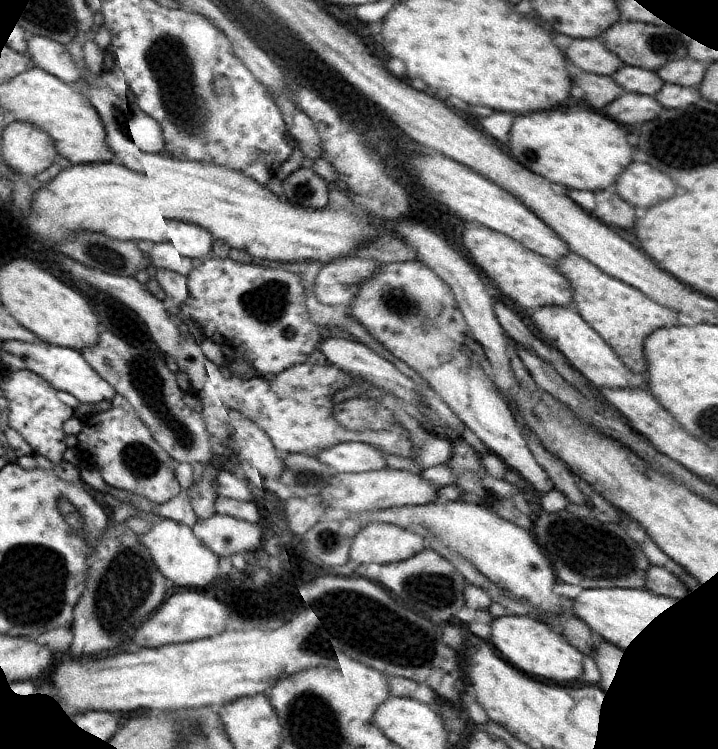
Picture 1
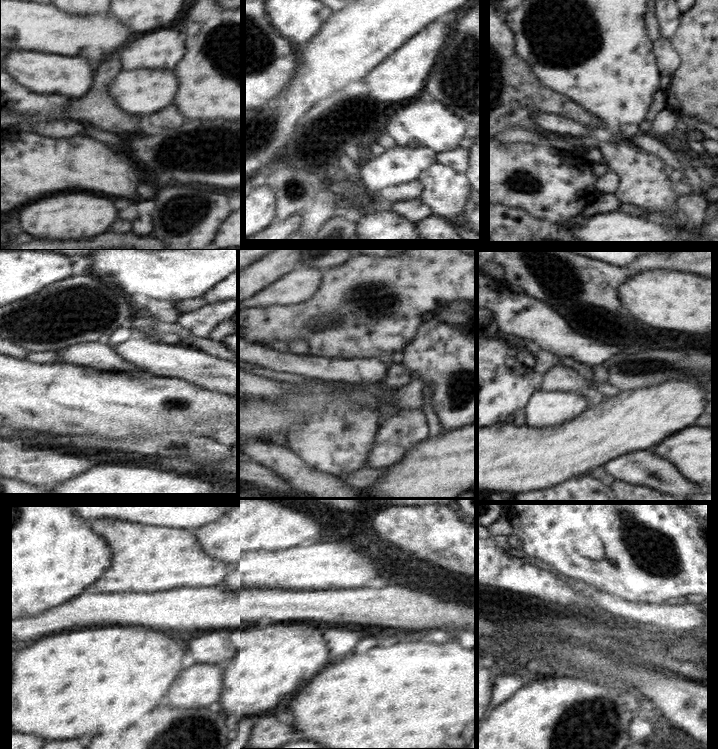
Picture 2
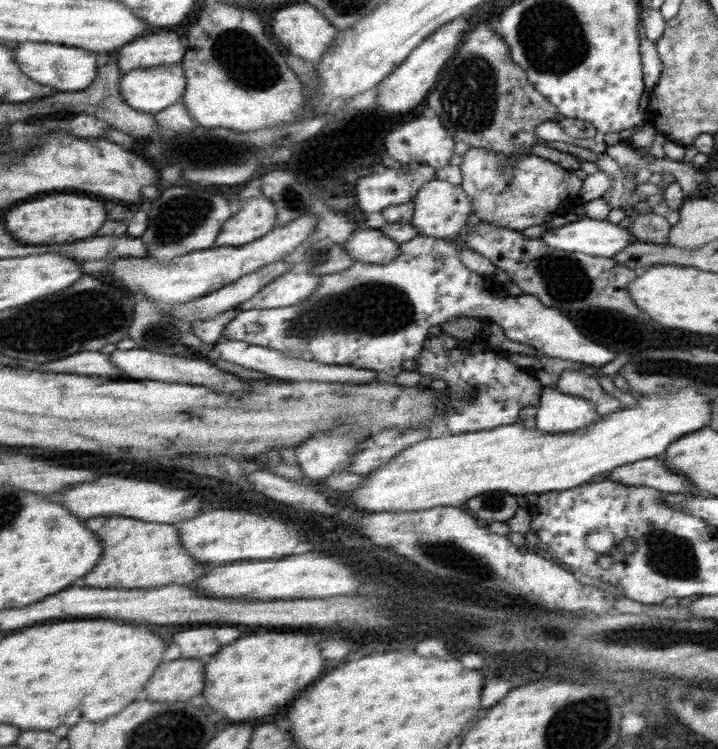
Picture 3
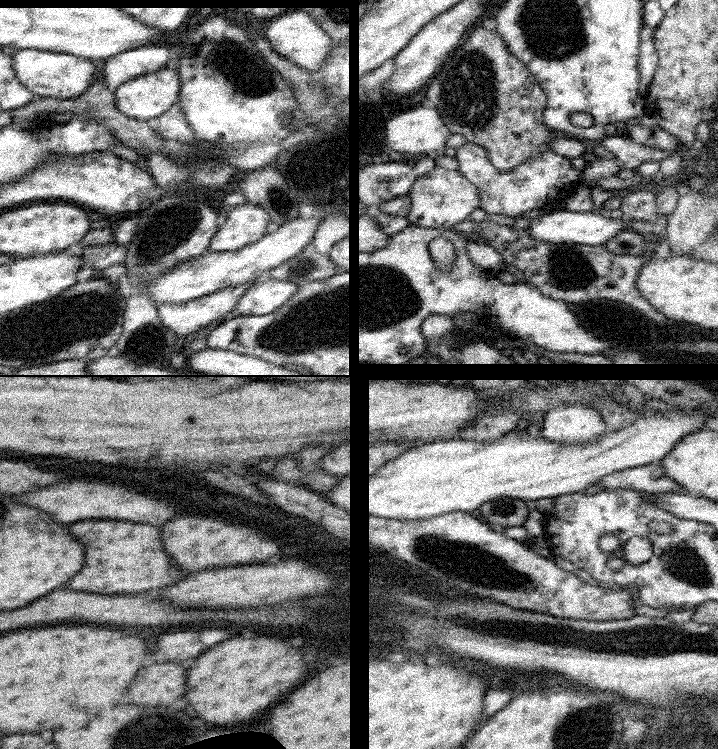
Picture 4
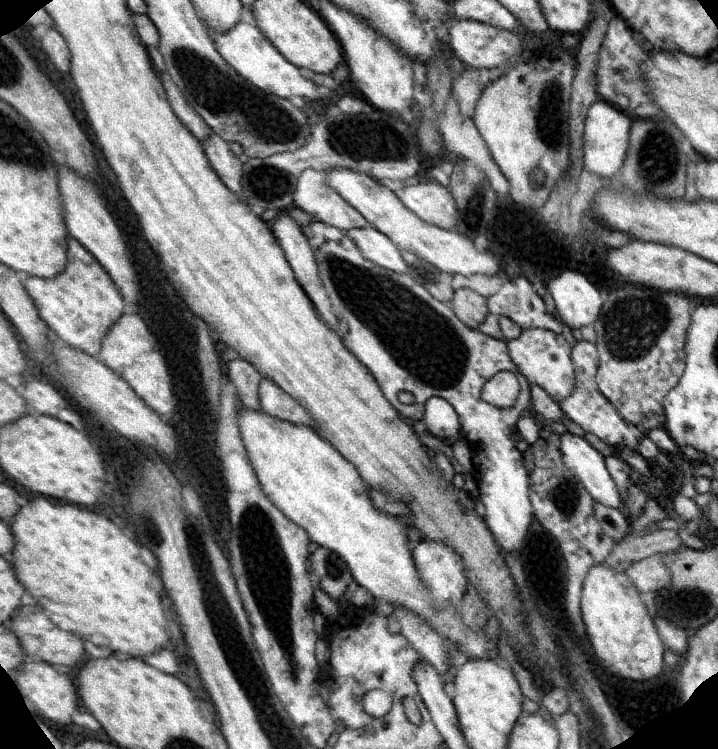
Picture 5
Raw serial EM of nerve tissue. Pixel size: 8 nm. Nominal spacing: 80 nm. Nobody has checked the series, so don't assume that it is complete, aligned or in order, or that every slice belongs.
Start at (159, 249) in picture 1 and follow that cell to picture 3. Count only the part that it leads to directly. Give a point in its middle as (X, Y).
(555, 412)

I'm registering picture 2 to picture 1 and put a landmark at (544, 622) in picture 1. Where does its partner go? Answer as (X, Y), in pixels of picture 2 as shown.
(80, 239)

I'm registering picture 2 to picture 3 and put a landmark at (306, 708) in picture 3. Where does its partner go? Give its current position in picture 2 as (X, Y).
(300, 703)

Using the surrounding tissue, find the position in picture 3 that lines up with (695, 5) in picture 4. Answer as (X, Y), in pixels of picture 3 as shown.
(695, 16)

